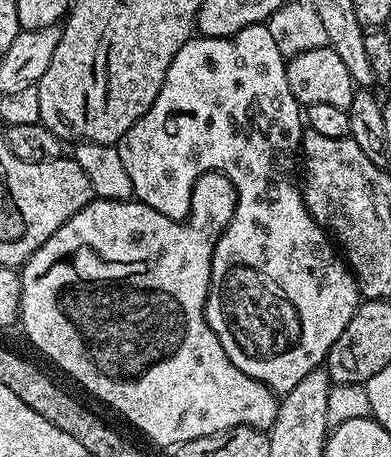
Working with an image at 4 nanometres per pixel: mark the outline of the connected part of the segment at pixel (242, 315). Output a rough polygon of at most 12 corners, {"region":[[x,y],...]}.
{"region":[[268,25],[190,38],[116,143],[184,220],[237,188],[205,319],[284,396],[357,279],[305,206],[303,110]]}

